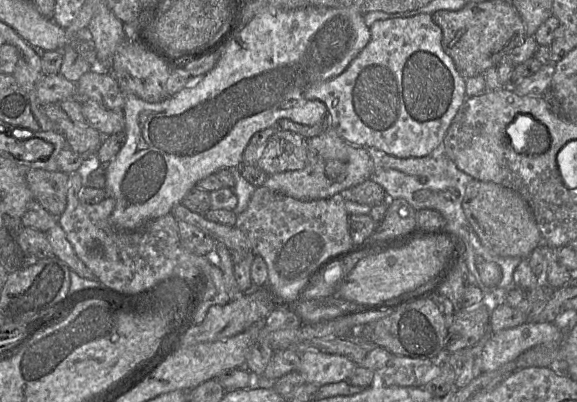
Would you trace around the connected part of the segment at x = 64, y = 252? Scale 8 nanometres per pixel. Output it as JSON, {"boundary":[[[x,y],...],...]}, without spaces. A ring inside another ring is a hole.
{"boundary":[[[59,223],[44,232],[52,247],[53,255],[63,261],[70,270],[75,271],[80,277],[99,281],[98,278],[87,268],[87,266],[76,255],[71,243]]]}

